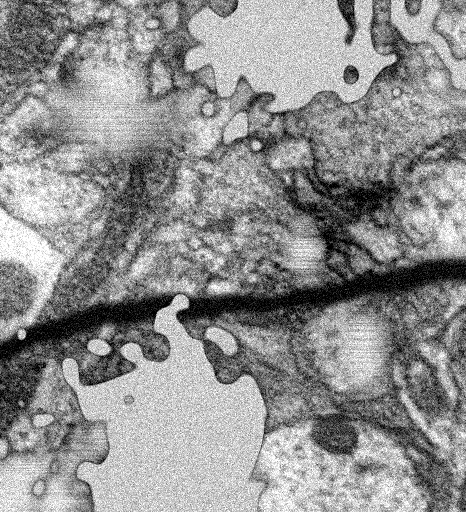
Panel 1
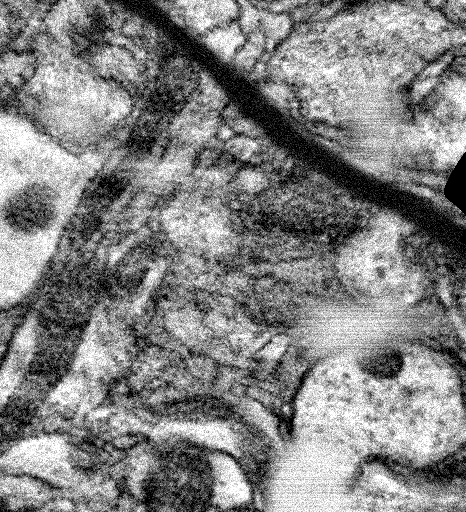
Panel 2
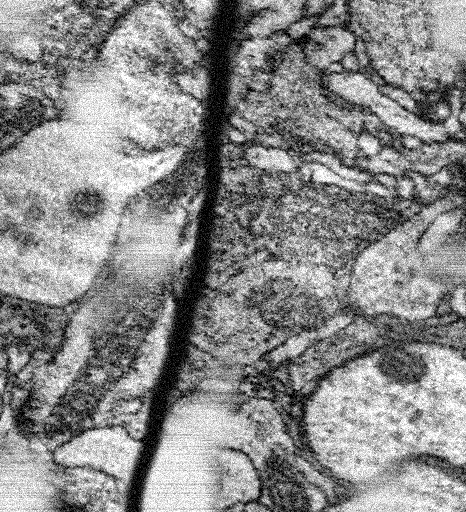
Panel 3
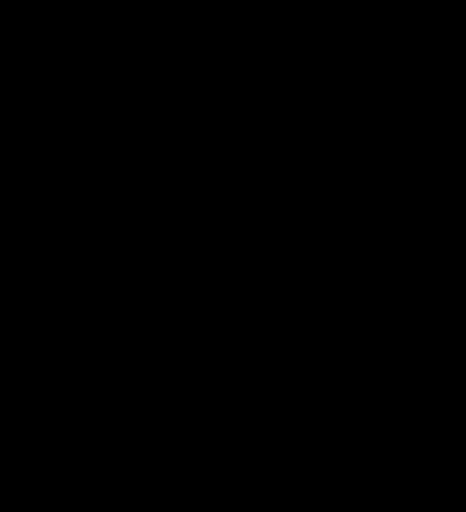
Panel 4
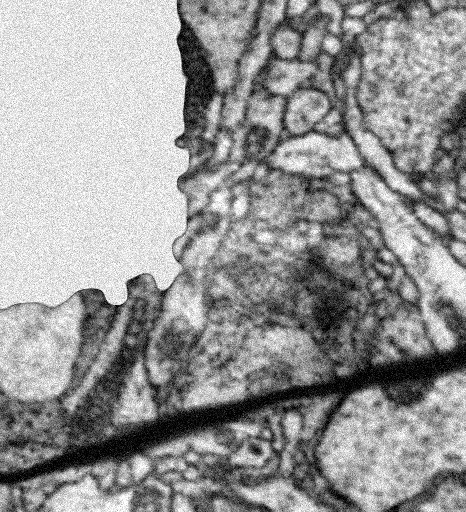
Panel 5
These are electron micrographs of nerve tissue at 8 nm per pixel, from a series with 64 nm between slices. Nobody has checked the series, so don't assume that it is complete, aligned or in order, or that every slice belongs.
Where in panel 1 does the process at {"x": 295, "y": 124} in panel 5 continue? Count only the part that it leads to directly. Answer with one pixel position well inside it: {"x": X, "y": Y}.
{"x": 289, "y": 154}

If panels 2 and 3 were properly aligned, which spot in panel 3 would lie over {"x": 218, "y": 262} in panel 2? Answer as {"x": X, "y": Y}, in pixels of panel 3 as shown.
{"x": 233, "y": 262}

